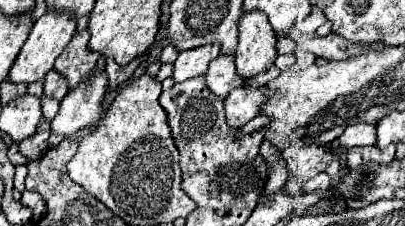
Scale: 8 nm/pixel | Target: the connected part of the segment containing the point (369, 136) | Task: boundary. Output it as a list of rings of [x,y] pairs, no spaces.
[[[353,124],[337,138],[337,142],[339,148],[343,150],[349,150],[353,146],[373,146],[377,142],[377,128],[365,124]]]

